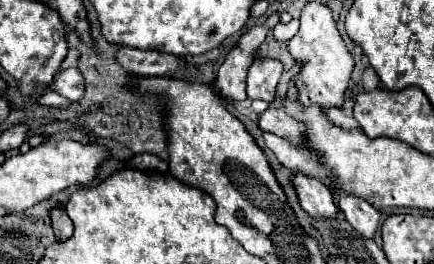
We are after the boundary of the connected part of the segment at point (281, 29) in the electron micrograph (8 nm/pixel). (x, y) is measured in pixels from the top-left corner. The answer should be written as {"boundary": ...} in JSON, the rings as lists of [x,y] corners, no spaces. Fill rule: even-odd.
{"boundary":[[[293,19],[289,24],[277,24],[275,28],[273,28],[273,36],[277,38],[277,40],[283,40],[283,42],[287,42],[287,40],[291,40],[295,34],[297,34],[297,30],[299,30],[299,20]]]}

